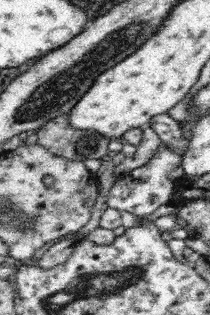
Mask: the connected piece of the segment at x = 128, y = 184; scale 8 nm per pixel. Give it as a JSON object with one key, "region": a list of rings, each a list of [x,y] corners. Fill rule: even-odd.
{"region":[[[161,146],[159,151],[161,152],[153,155],[153,158],[146,165],[140,166],[116,179],[108,192],[109,207],[117,211],[129,212],[138,218],[147,218],[160,206],[169,202],[175,186],[171,173],[174,169],[181,166],[182,158],[179,155],[175,155],[165,146]]]}

